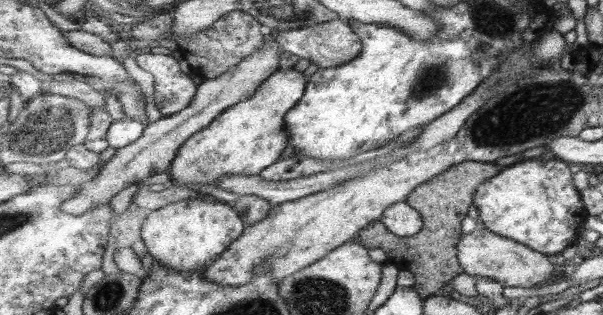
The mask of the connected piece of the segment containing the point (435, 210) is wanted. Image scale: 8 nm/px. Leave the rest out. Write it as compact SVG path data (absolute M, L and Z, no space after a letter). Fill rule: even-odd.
M466 161L454 165L423 185L417 186L407 196L407 203L419 210L423 216L423 229L418 234L398 236L386 229L381 221L376 221L363 228L355 236L355 240L369 249L381 248L385 251L388 262L413 272L416 277L413 289L419 291L424 299L439 294L444 284L465 272L459 261L458 247L464 236L462 220L466 218L470 206L475 204L475 194L479 186L498 172L500 166L488 162Z

